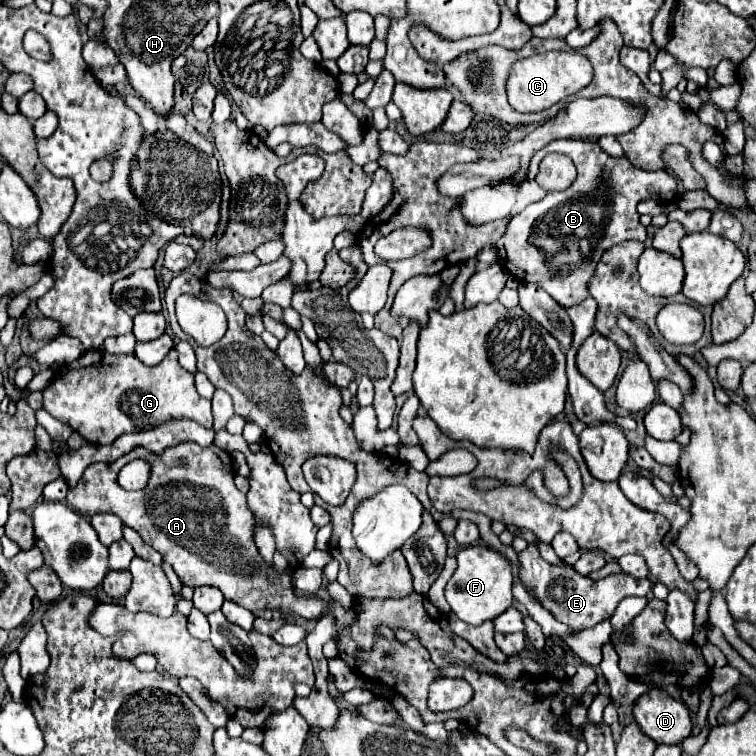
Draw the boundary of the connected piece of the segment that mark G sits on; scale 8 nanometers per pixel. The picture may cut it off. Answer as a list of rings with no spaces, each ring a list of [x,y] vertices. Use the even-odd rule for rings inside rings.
[[[103,349],[85,351],[79,359],[75,359],[69,365],[63,365],[49,389],[43,391],[43,407],[61,423],[69,425],[73,431],[77,431],[85,441],[93,445],[111,445],[119,435],[123,433],[137,433],[153,429],[169,419],[191,419],[205,429],[211,429],[213,415],[211,415],[211,401],[203,399],[195,391],[193,373],[185,371],[177,361],[177,351],[171,349],[169,355],[155,367],[143,365],[135,355],[111,355]]]

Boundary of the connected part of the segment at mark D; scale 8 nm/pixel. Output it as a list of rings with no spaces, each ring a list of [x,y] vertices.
[[[659,689],[641,695],[633,715],[641,731],[659,745],[681,745],[693,729],[689,709]]]

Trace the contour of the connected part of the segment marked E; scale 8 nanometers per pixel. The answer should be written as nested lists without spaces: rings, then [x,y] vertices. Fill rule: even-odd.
[[[527,545],[527,549],[519,553],[519,581],[533,593],[533,597],[543,605],[543,609],[547,609],[557,621],[569,625],[575,633],[595,627],[605,619],[611,619],[621,599],[629,595],[645,597],[651,591],[649,579],[635,579],[625,573],[611,573],[605,579],[593,581],[579,575],[569,565],[551,565],[541,559],[535,545]]]

